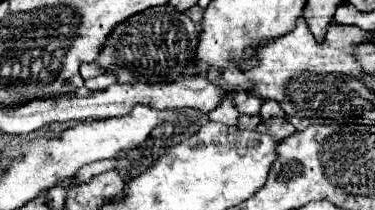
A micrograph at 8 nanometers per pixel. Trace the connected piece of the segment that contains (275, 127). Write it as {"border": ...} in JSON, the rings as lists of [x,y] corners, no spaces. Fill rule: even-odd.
{"border":[[[270,117],[266,121],[262,121],[258,127],[256,127],[260,133],[270,133],[274,135],[276,139],[286,139],[288,135],[292,135],[296,129],[294,125],[288,121],[288,119],[280,119],[280,117]]]}

